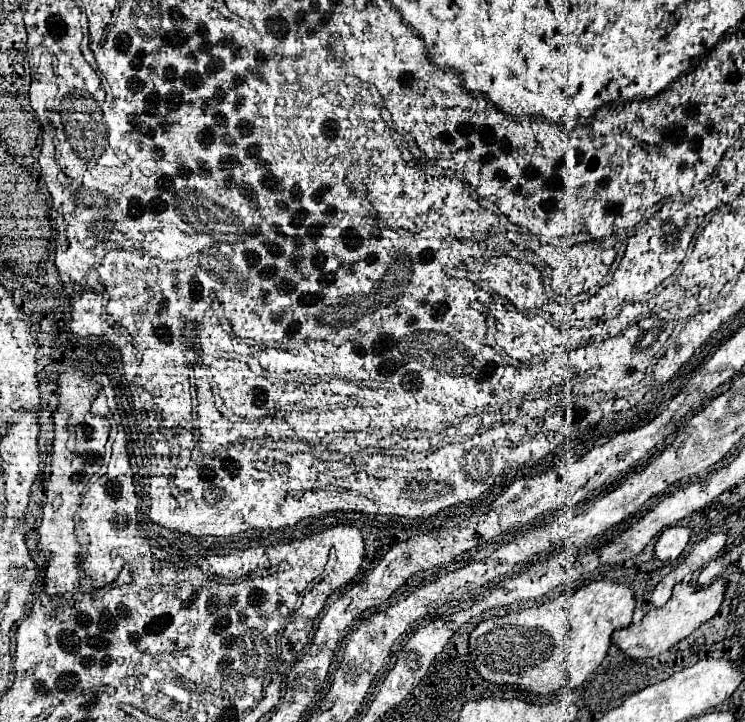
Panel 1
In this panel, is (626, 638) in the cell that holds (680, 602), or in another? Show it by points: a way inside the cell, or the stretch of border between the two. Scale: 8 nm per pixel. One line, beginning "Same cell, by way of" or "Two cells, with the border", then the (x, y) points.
Same cell, by way of (658, 628)

